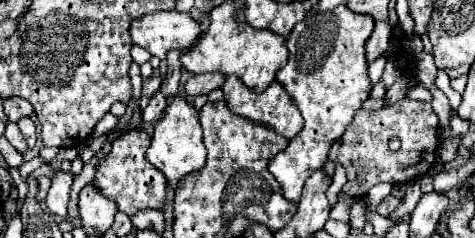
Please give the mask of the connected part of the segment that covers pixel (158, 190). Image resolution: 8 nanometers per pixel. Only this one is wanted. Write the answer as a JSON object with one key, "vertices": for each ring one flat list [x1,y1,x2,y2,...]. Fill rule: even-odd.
{"vertices":[[135,129,135,131,129,131,121,137,117,137,111,143,111,147,113,147,111,153,103,161,99,161,97,171,95,171,95,185,99,185,101,193,107,195,109,199,113,199,117,203,119,211,123,211,129,217,139,209,147,209,147,207,161,209,163,207,167,179,145,157,149,141,151,141,151,137,145,129]]}

